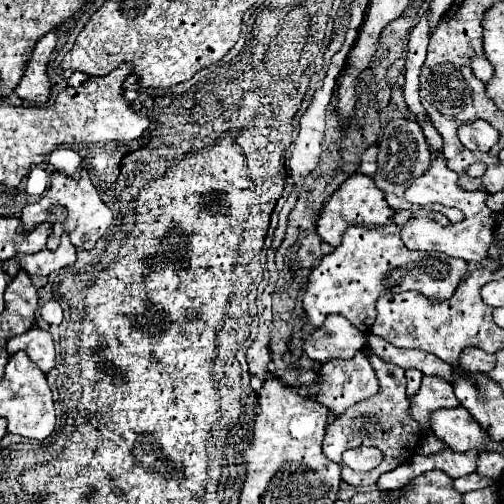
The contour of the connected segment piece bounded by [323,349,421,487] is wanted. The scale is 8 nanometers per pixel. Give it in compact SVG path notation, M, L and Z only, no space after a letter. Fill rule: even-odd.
M365 349L365 355L369 357L373 371L379 379L379 393L355 403L353 407L345 409L345 413L341 413L341 417L335 417L335 421L327 427L325 433L325 441L323 441L323 453L327 459L335 461L341 465L343 469L343 481L349 485L369 485L375 483L379 475L383 475L385 471L395 469L397 465L401 465L403 461L407 461L407 457L413 457L415 453L415 443L419 443L421 439L421 427L417 425L417 421L413 421L411 417L405 415L403 409L409 409L409 399L405 395L405 370L397 365L379 361L379 357L373 353L373 349ZM361 445L369 445L369 447L377 447L379 451L383 451L385 459L383 463L373 469L371 473L357 473L353 469L349 469L343 461L341 461L341 453L347 449L355 449Z

